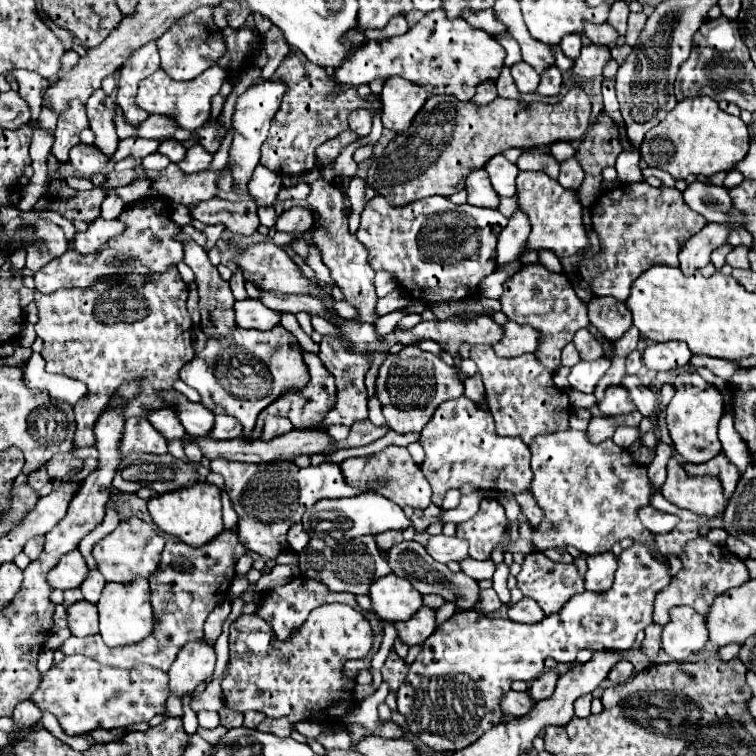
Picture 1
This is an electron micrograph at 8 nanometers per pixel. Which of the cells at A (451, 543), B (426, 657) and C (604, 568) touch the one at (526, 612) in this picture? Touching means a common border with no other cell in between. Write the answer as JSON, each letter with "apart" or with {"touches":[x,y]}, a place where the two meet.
{"A":"apart","B":{"touches":[525,623]},"C":"apart"}

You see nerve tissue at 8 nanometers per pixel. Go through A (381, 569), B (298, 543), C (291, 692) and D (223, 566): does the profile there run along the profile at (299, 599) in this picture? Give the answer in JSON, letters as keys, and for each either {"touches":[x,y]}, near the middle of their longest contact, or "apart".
{"A":{"touches":[326,585]},"B":"apart","C":{"touches":[306,619]},"D":"apart"}

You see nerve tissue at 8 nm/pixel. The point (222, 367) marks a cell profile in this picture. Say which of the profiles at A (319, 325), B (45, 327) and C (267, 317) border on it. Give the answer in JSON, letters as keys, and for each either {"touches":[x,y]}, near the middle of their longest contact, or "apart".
{"A":"apart","B":{"touches":[184,366]},"C":{"touches":[258,330]}}

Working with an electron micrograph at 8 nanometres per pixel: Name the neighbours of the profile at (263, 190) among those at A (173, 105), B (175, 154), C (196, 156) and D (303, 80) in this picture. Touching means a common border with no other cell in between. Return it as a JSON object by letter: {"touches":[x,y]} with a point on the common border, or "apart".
{"A":"apart","B":"apart","C":"apart","D":{"touches":[270,169]}}

